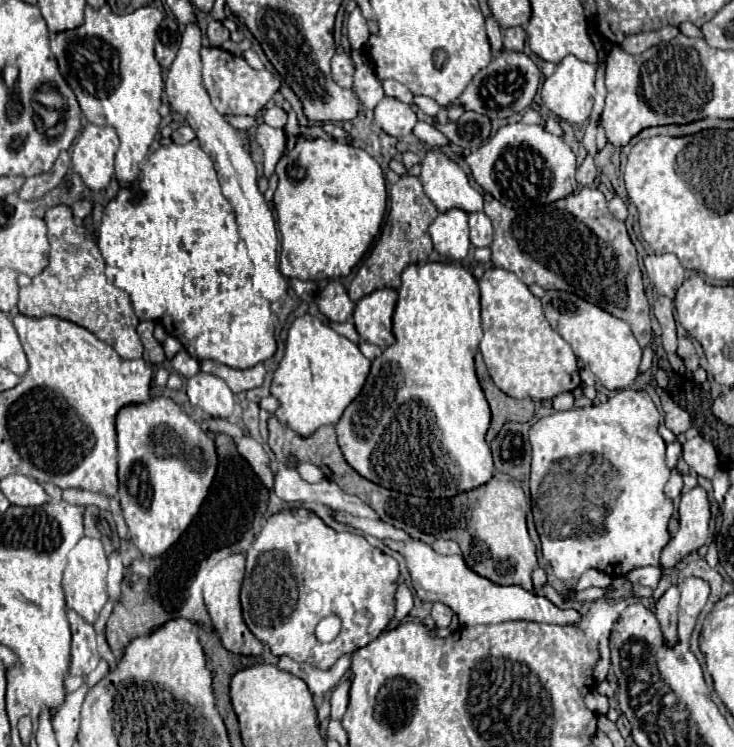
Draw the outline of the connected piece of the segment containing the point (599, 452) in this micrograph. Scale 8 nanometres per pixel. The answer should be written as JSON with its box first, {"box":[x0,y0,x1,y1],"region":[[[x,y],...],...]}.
{"box":[529,390,673,580],"region":[[[621,390],[617,392],[613,398],[609,398],[603,404],[597,406],[585,406],[585,408],[571,408],[565,412],[553,412],[541,420],[537,420],[531,430],[529,430],[529,438],[531,438],[531,446],[533,446],[533,460],[531,460],[531,504],[533,504],[533,520],[535,520],[535,528],[541,540],[541,554],[543,558],[553,566],[553,574],[559,580],[579,580],[579,576],[589,570],[601,570],[605,574],[609,574],[611,578],[619,578],[629,574],[635,568],[643,568],[643,566],[659,566],[659,554],[661,550],[667,546],[669,542],[669,518],[673,514],[673,500],[667,498],[663,494],[663,486],[669,480],[669,468],[665,466],[665,442],[657,432],[657,426],[661,422],[661,414],[657,410],[657,406],[653,404],[651,396],[647,392],[641,390]]]}

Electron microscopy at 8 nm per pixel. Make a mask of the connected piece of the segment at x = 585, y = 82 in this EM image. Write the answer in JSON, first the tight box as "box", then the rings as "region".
{"box":[541,56,595,126],"region":[[[567,56],[563,58],[563,62],[555,68],[553,76],[549,76],[545,82],[543,82],[543,88],[541,88],[541,102],[545,108],[549,108],[557,118],[573,124],[573,126],[581,126],[589,116],[591,116],[591,110],[593,110],[593,94],[595,94],[595,88],[593,88],[593,80],[595,80],[595,66],[593,64],[587,64],[587,62],[581,62],[579,58],[575,56]]]}

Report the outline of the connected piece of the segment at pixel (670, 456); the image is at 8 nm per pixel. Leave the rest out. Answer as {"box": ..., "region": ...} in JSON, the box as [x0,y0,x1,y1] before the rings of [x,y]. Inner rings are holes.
{"box":[667,442,681,468],"region":[[[679,442],[667,444],[667,466],[669,466],[669,468],[675,468],[679,456],[681,456],[681,444],[679,444]]]}

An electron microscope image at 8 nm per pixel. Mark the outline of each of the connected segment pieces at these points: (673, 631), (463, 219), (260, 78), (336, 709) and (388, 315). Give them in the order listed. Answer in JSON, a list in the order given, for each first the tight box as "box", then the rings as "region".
[{"box":[655,586,679,646],"region":[[[671,586],[657,602],[655,606],[655,614],[665,638],[667,646],[675,646],[679,644],[679,636],[677,636],[677,604],[679,604],[679,588]]]},{"box":[429,208,471,262],"region":[[[457,208],[439,214],[435,222],[429,226],[429,236],[433,240],[433,248],[441,256],[453,262],[461,262],[471,246],[467,214]]]},{"box":[203,48,279,116],"region":[[[203,48],[203,86],[211,96],[213,106],[219,114],[229,116],[257,116],[261,108],[279,90],[279,80],[269,70],[253,70],[241,56],[235,56],[223,48]]]},{"box":[331,674,351,720],"region":[[[347,674],[333,690],[331,694],[331,718],[333,720],[341,720],[347,704],[349,704],[349,688],[351,688],[351,674]]]},{"box":[355,288,397,348],"region":[[[383,288],[361,298],[355,306],[355,328],[361,340],[387,348],[395,342],[393,336],[393,312],[397,304],[397,290]]]}]

